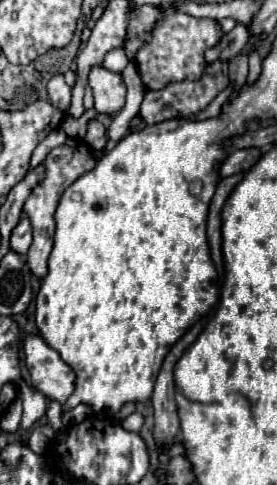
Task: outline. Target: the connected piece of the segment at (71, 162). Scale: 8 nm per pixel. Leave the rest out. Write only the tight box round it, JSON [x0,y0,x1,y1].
[24,139,96,279]

